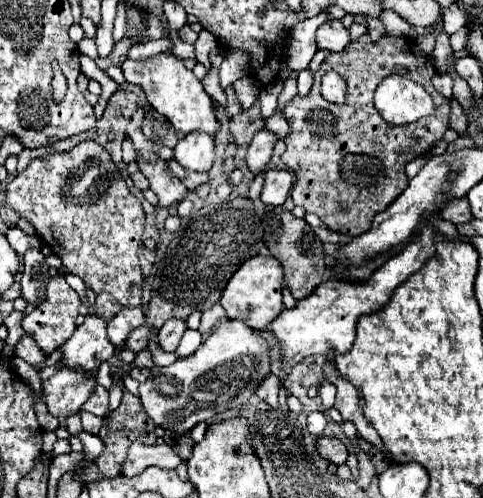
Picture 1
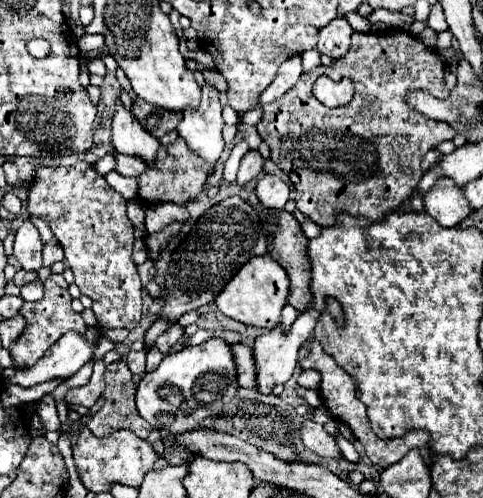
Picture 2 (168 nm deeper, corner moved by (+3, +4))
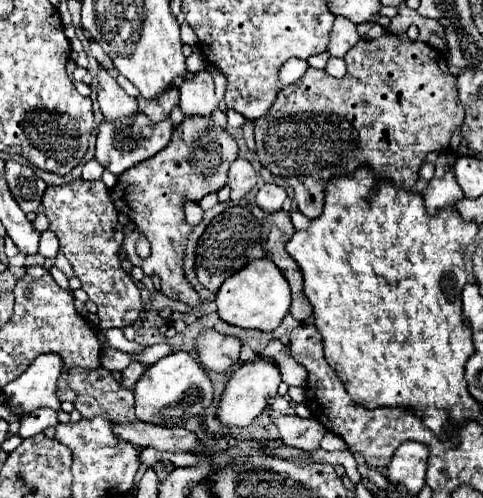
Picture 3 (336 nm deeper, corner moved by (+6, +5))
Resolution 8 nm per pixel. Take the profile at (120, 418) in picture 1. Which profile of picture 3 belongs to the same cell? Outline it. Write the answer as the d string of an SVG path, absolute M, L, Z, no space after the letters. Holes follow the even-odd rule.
M99 366L93 372L81 372L81 368L73 368L73 370L67 370L67 384L77 392L75 408L81 412L83 418L105 416L107 420L119 422L119 424L129 424L137 420L135 408L133 408L133 392L121 388L117 378L109 370Z

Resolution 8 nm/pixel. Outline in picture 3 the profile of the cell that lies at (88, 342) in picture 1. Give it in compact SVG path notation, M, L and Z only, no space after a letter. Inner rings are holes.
M41 354L29 370L3 388L7 408L17 418L23 418L37 408L59 410L61 402L55 396L55 388L61 372L63 360L59 356Z

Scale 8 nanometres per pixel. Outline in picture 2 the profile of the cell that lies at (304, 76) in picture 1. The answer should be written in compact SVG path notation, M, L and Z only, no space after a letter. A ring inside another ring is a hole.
M316 49L304 51L302 53L302 67L304 67L304 71L310 71L316 65L320 65L320 53Z

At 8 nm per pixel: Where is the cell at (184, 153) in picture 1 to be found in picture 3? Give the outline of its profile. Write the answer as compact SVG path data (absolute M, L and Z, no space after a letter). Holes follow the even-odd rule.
M207 70L197 72L193 78L185 78L179 92L179 106L185 116L211 116L211 112L217 108L213 76Z

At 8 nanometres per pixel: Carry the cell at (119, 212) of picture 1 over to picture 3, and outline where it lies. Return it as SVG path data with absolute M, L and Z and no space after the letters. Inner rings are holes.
M75 180L59 188L49 186L43 196L43 208L49 218L49 230L55 232L59 240L59 252L69 258L83 290L99 308L99 328L109 330L133 326L143 312L143 300L131 276L121 268L119 248L123 244L123 226L119 224L117 210L109 200L109 188L101 180Z

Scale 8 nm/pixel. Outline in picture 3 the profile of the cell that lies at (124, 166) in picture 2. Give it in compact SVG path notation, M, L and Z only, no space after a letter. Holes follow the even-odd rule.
M141 110L133 116L121 118L121 120L105 120L103 118L103 122L99 126L99 134L97 134L95 160L105 170L119 176L127 168L131 168L133 164L139 164L139 162L155 156L159 150L163 150L171 140L171 132L173 132L171 118L165 118L161 122L151 122Z

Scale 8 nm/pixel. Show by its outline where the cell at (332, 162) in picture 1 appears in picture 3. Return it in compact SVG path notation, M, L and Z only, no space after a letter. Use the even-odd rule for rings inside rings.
M387 34L383 38L377 38L377 40L361 40L355 48L351 48L347 54L345 54L345 62L347 62L347 74L343 78L333 78L329 76L325 70L317 70L317 68L309 68L305 72L305 76L285 88L279 90L277 94L277 100L273 102L273 106L269 108L269 112L261 118L255 120L255 138L257 138L257 160L261 162L261 166L265 166L267 170L271 170L273 176L279 176L279 178L285 178L287 184L295 190L295 202L297 202L297 208L307 216L307 218L317 218L321 216L321 208L323 208L323 200L325 200L325 184L331 180L331 178L337 178L337 176L347 176L351 172L355 172L359 166L369 166L379 178L389 178L395 186L401 186L405 190L413 190L415 188L415 182L417 182L417 176L419 176L419 168L421 164L425 162L425 156L433 150L443 150L443 148L449 148L449 140L451 140L451 134L463 124L463 106L457 98L457 76L453 76L449 72L449 66L447 66L447 60L445 56L431 48L429 44L421 42L421 40L401 40L393 34Z

